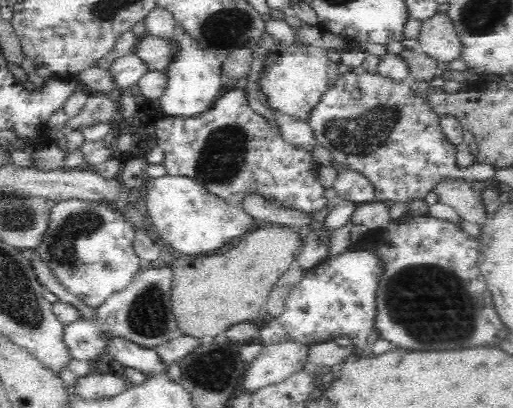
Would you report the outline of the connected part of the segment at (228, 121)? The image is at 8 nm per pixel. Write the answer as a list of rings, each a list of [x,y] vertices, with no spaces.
[[[235,87],[227,91],[217,98],[212,109],[198,117],[184,119],[168,116],[157,120],[155,134],[157,145],[164,152],[162,164],[168,175],[189,177],[208,188],[212,194],[237,207],[240,207],[240,201],[252,191],[264,195],[268,201],[278,203],[283,208],[306,215],[322,210],[328,203],[324,197],[324,186],[320,184],[317,176],[319,165],[312,160],[311,154],[284,141],[266,118],[250,108],[243,89]]]

